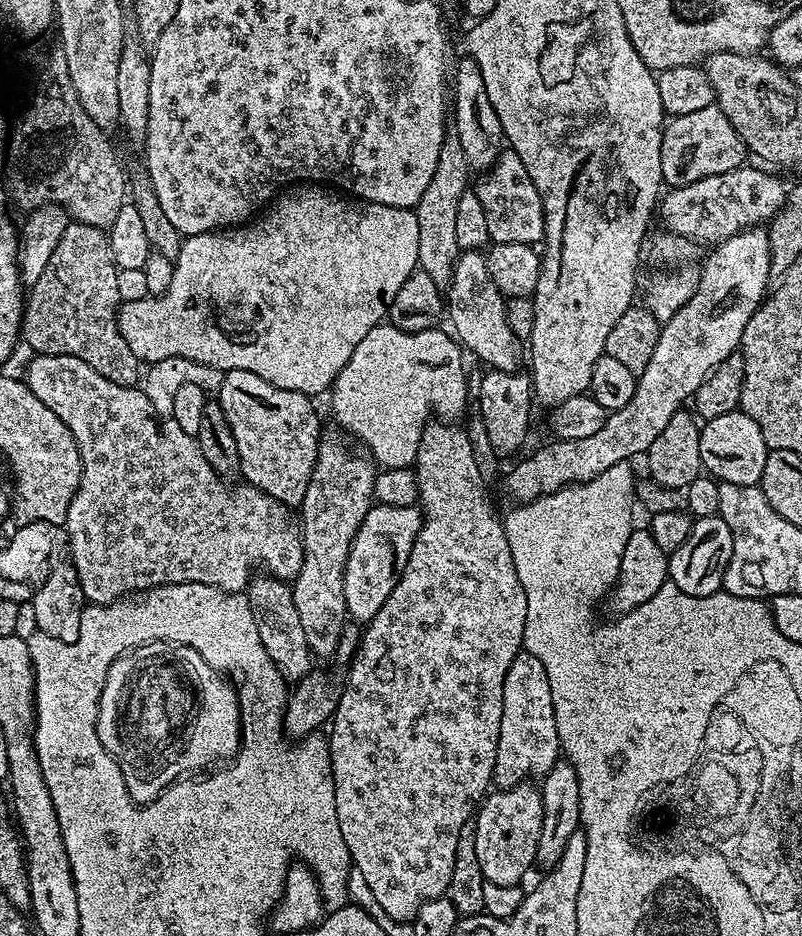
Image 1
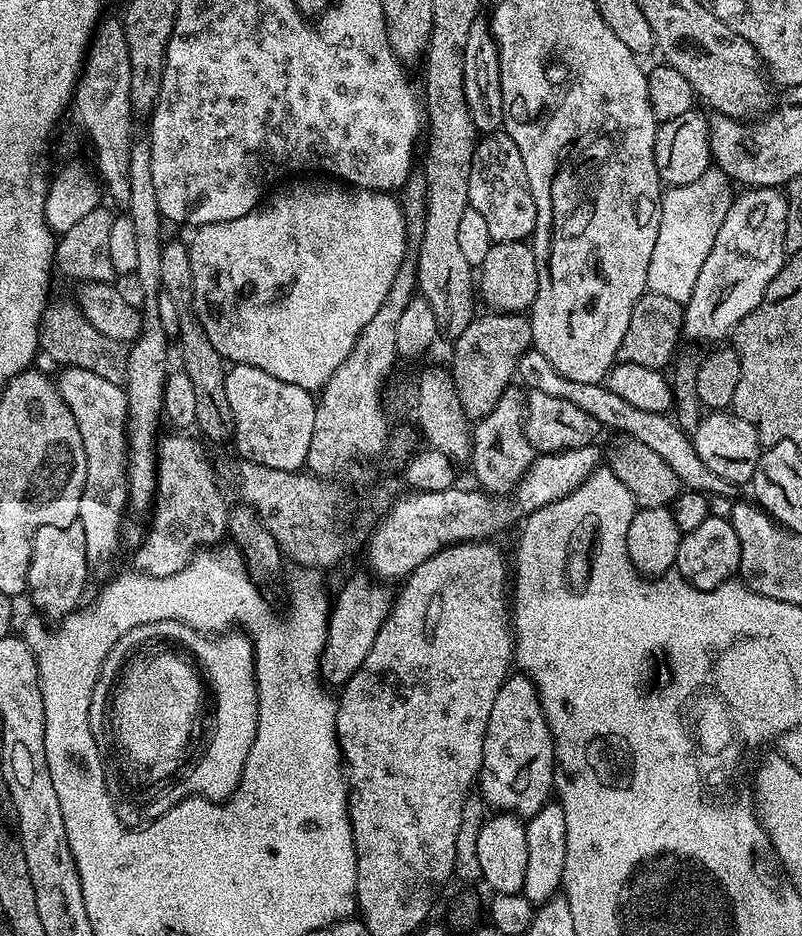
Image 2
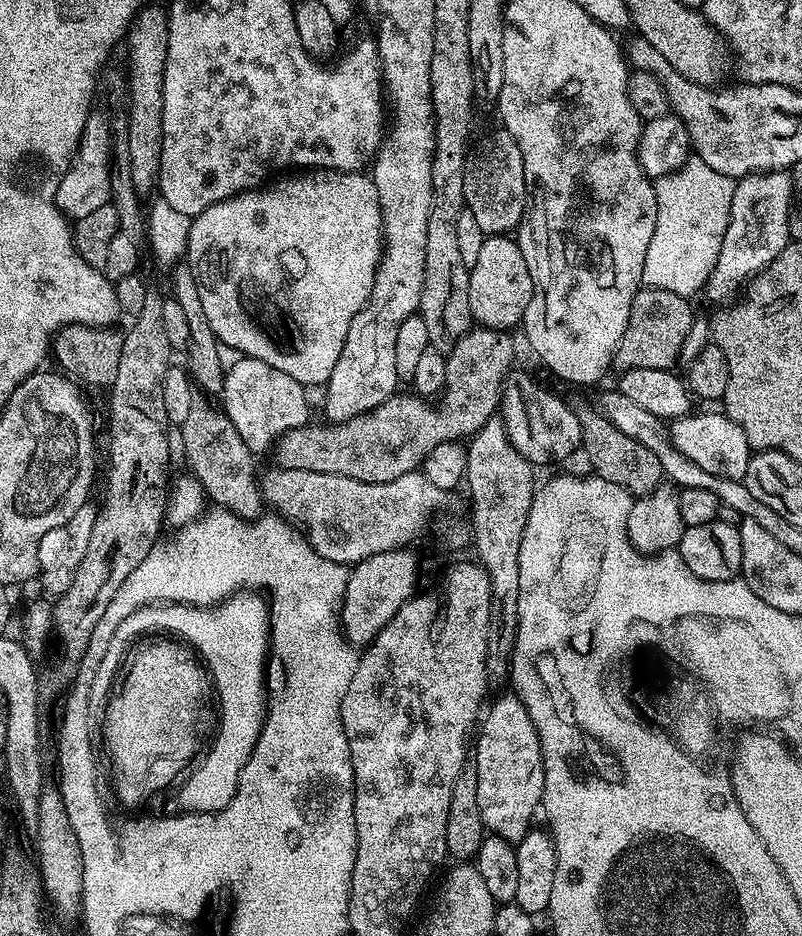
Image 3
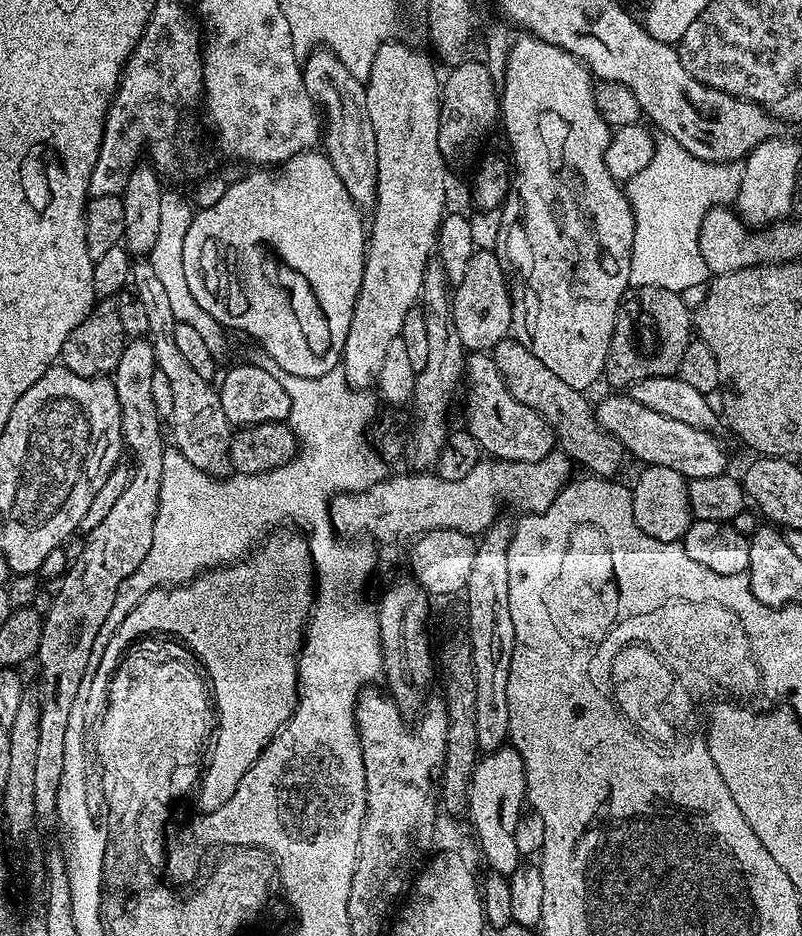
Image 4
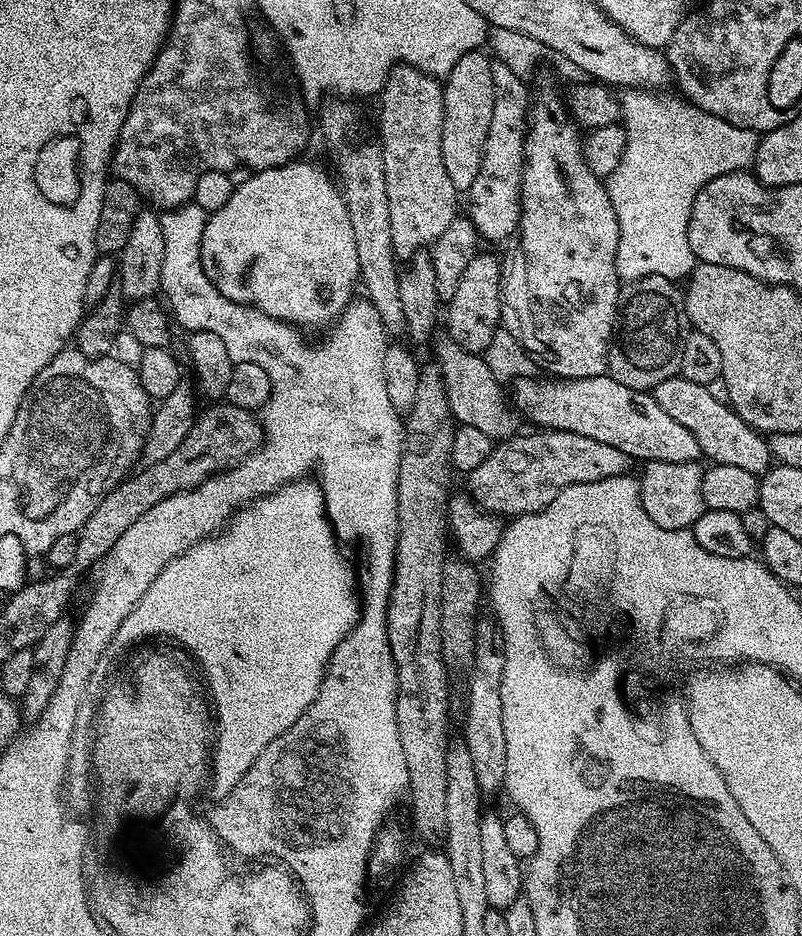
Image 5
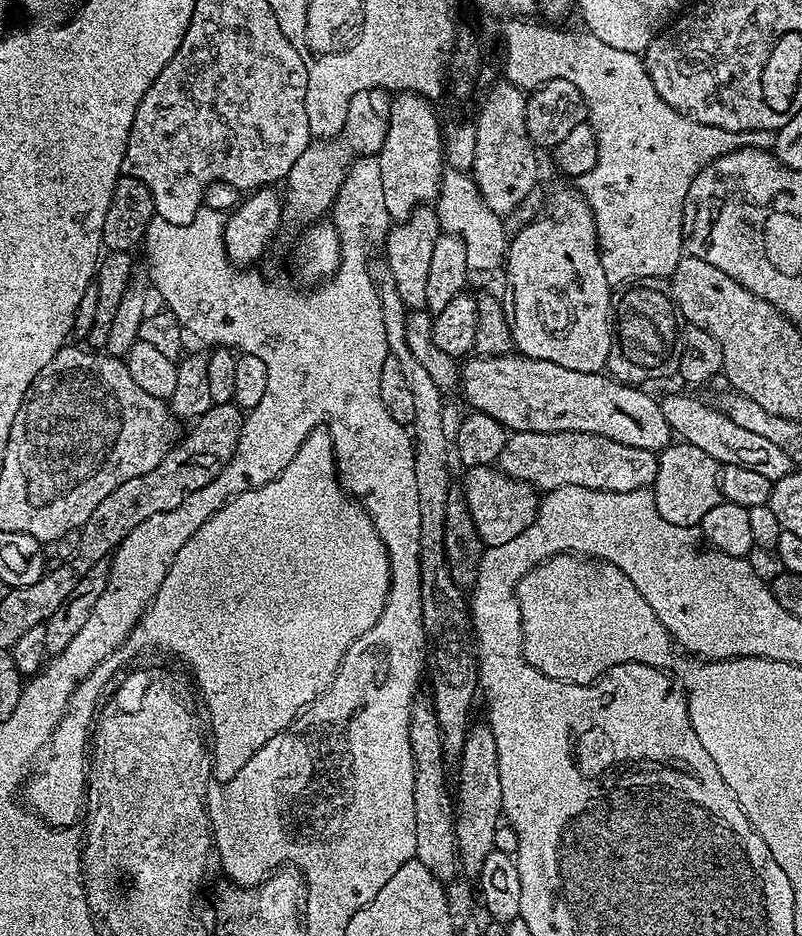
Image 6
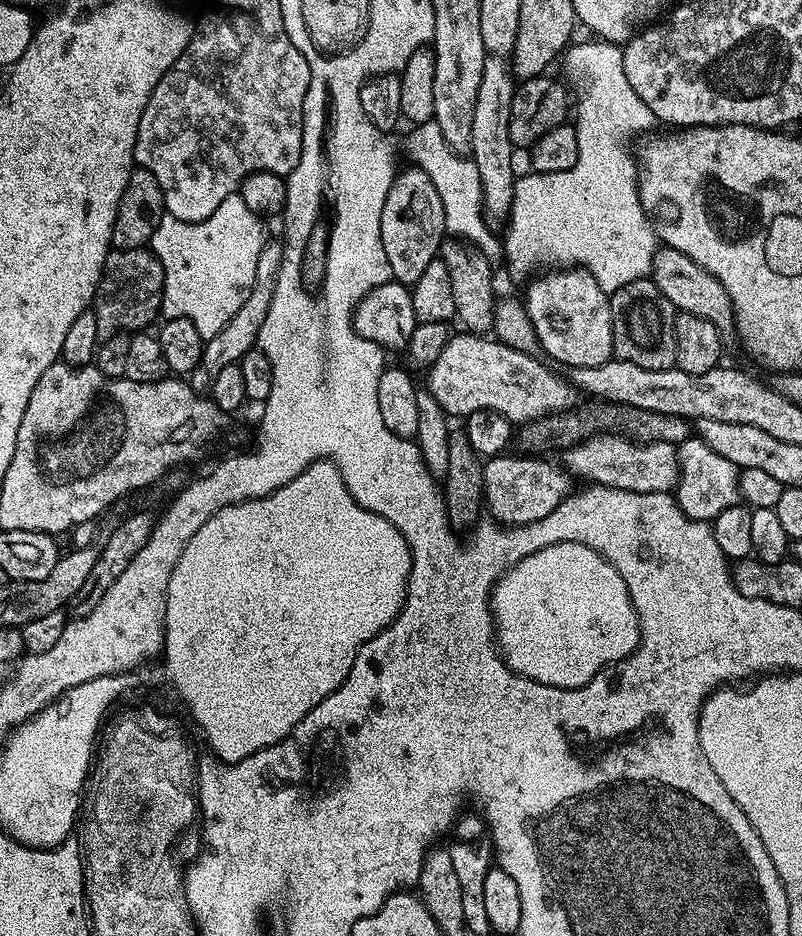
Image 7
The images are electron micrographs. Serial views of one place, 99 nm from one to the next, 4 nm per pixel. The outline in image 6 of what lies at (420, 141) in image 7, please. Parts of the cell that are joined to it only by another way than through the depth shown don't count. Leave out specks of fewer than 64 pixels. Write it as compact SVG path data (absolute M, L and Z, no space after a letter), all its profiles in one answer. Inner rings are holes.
M453 168L447 169L441 177L440 193L434 207L441 231L462 238L463 245L466 246L469 271L492 272L505 265L510 238L504 230L503 219L485 204L469 173Z

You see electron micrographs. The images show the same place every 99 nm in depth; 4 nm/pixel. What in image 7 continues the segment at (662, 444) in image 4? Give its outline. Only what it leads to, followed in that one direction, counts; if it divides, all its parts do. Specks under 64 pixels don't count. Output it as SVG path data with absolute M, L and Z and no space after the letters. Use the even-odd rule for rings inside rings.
M467 330L461 333L461 336L449 335L441 354L426 372L426 389L449 417L467 418L471 412L500 412L512 425L523 426L531 420L549 416L554 412L567 412L577 407L578 390L571 379L560 380L559 374L555 372L557 369L547 368L543 359L535 360L537 357L533 353L514 350L501 340L489 338L484 334L473 334Z

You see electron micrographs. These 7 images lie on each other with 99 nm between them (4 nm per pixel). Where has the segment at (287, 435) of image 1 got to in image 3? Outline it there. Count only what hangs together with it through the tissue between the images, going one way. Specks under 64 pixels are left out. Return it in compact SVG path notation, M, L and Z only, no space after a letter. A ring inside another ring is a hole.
M241 355L233 364L227 365L224 373L224 391L222 393L222 411L228 416L239 437L250 452L265 452L284 432L309 423L308 396L305 385L299 384L290 374L274 370L267 362L258 362L258 358Z

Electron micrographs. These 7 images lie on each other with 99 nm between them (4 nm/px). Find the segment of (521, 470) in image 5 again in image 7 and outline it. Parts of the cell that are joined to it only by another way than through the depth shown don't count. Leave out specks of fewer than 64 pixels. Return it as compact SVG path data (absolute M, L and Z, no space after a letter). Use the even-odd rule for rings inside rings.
M601 432L563 449L562 456L563 467L573 477L581 476L589 485L602 488L671 493L680 477L680 453L670 442L638 444L623 434Z

